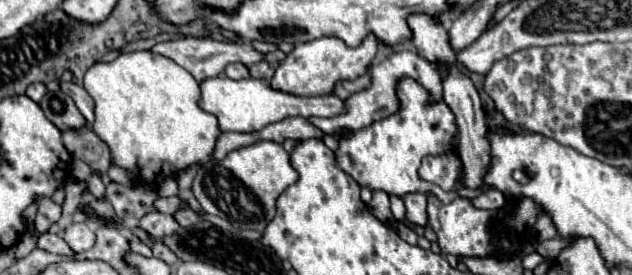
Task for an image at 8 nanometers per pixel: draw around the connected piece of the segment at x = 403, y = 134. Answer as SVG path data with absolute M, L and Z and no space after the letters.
M403 79L399 83L397 95L401 101L401 109L395 115L379 123L373 123L365 129L355 131L351 139L339 139L339 149L335 153L337 165L343 171L347 171L347 175L351 175L359 185L369 187L369 189L381 189L389 195L403 197L415 191L425 193L425 195L433 193L443 203L449 203L455 197L455 193L459 193L461 197L469 197L469 199L479 195L479 191L471 191L469 187L457 187L457 191L445 193L443 189L419 179L417 169L423 157L455 149L453 139L457 135L457 123L449 107L443 101L435 105L427 103L429 99L427 91L413 79Z

